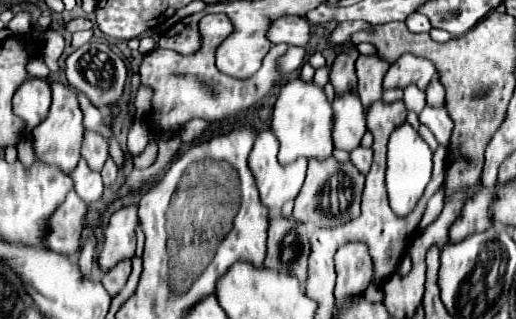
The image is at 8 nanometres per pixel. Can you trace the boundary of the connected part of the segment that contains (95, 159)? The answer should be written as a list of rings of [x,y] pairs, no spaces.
[[[86,131],[82,141],[82,157],[94,171],[100,171],[108,159],[108,145],[96,131]]]

